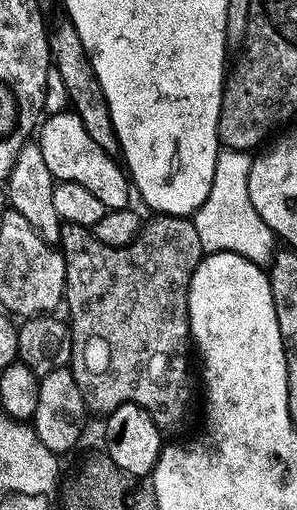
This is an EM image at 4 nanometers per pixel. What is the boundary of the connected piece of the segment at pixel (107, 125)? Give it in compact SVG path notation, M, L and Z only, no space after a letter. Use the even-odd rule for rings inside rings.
M60 17L52 21L48 28L49 52L52 55L51 66L59 69L59 77L63 77L63 86L67 88L69 107L83 121L83 129L91 133L91 141L110 153L118 150L117 134L111 125L109 106L103 97L103 89L95 77L95 69L83 49L83 41L79 41L79 33L68 17Z

